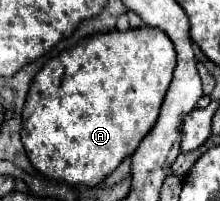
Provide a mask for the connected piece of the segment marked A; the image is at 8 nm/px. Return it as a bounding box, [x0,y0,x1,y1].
[21,25,173,185]

